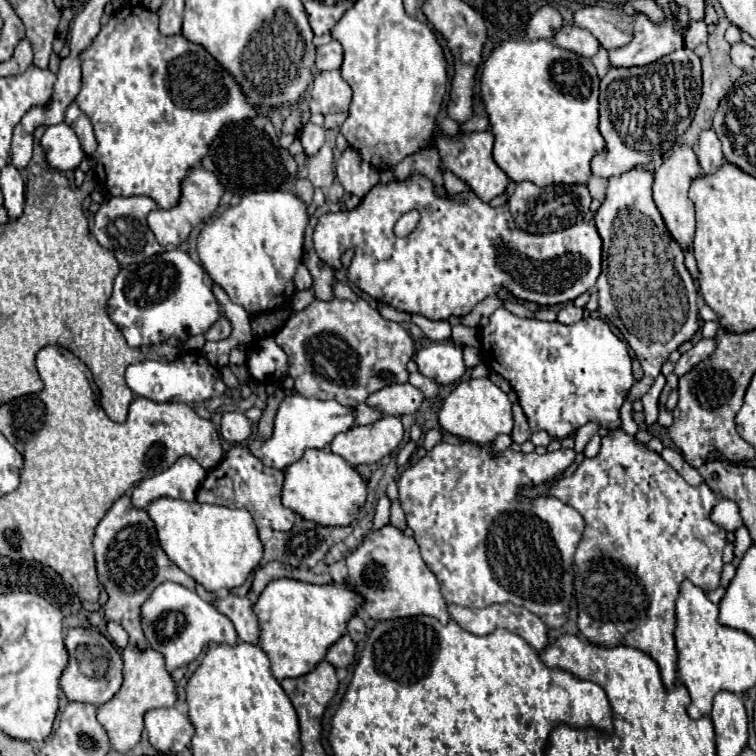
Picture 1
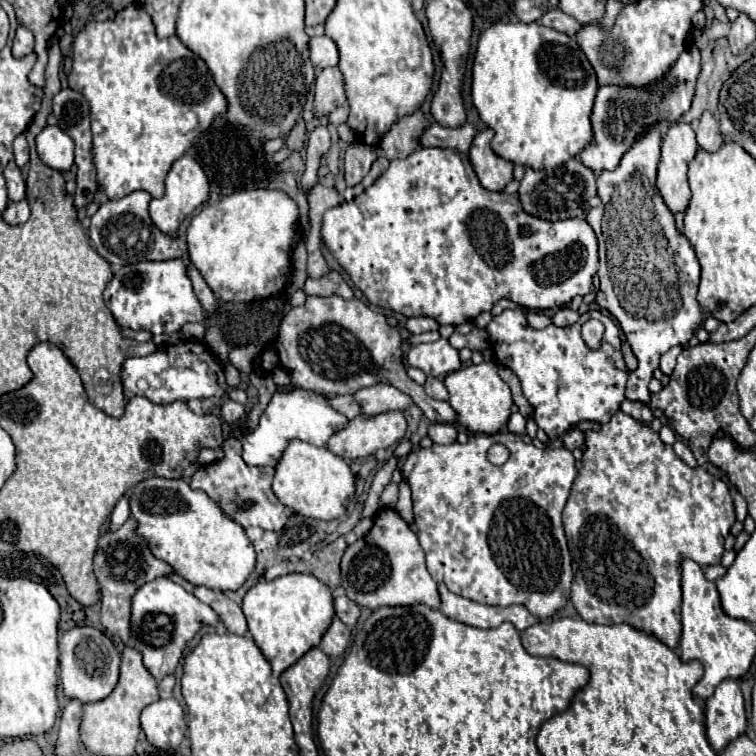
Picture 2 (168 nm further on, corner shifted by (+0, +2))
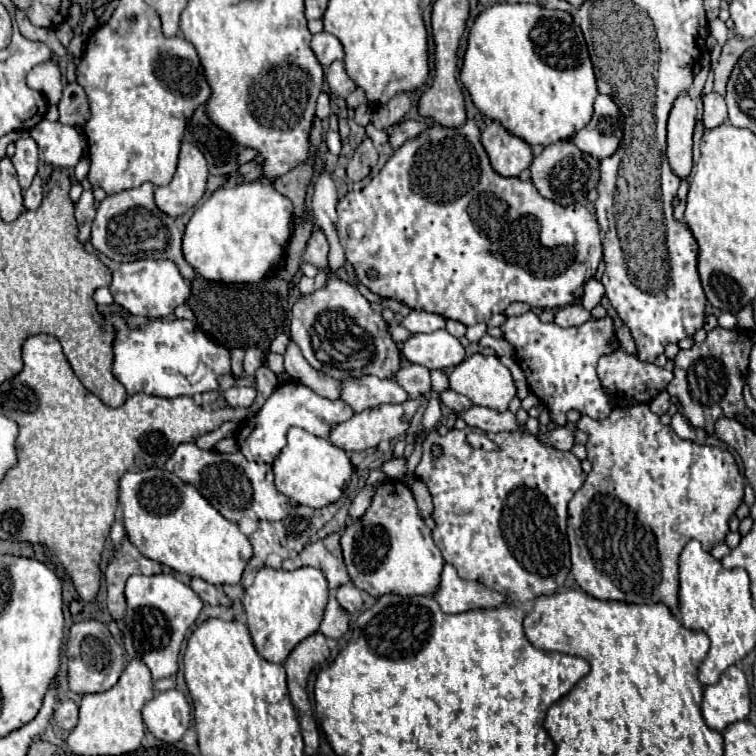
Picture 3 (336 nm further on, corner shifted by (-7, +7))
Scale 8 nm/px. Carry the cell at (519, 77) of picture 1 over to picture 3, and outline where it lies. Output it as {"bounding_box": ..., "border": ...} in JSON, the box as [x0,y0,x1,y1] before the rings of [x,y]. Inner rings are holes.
{"bounding_box":[459,2,599,146],"border":[[[523,2],[493,4],[477,16],[469,30],[459,78],[481,114],[491,120],[499,120],[511,134],[527,140],[531,146],[547,146],[573,138],[579,128],[589,124],[593,114],[593,100],[599,94],[581,28],[573,22],[571,14]]]}

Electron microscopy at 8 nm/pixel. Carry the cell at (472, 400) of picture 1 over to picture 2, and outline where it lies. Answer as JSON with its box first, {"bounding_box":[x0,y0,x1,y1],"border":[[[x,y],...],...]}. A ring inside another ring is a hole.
{"bounding_box":[444,363,512,435],"border":[[[480,363],[462,367],[456,373],[448,373],[444,379],[444,385],[450,393],[450,407],[456,411],[456,423],[472,433],[484,433],[492,435],[502,431],[510,419],[510,407],[512,407],[512,393],[508,385],[500,379],[494,363]]]}

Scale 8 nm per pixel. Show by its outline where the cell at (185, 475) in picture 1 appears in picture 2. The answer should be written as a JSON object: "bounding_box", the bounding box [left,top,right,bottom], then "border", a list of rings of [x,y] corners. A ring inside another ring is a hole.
{"bounding_box":[110,495,130,529],"border":[[[124,495],[124,497],[116,503],[116,507],[114,507],[114,511],[112,511],[110,529],[118,529],[128,517],[130,517],[130,495]]]}

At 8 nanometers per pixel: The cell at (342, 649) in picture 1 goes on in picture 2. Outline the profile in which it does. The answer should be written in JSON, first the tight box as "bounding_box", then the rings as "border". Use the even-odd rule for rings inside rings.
{"bounding_box":[320,617,350,657],"border":[[[334,617],[330,629],[326,631],[326,635],[322,637],[322,643],[320,643],[320,649],[328,655],[328,657],[338,657],[346,651],[350,643],[350,629],[338,619]]]}

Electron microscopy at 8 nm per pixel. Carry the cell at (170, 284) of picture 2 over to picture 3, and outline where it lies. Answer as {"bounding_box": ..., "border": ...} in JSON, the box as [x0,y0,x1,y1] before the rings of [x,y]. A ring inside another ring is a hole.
{"bounding_box":[109,260,189,318],"border":[[[135,260],[117,264],[117,268],[113,268],[109,290],[119,306],[129,310],[133,316],[147,318],[167,318],[179,304],[185,304],[189,296],[189,284],[171,260]]]}

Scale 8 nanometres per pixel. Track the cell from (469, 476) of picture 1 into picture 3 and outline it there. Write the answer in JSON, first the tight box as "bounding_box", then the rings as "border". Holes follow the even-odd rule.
{"bounding_box":[415,426,585,602],"border":[[[469,426],[463,430],[453,428],[447,436],[439,436],[437,430],[427,432],[423,456],[415,470],[415,476],[427,484],[433,496],[433,518],[437,522],[433,540],[441,548],[443,560],[453,564],[459,576],[479,580],[515,602],[529,602],[535,596],[557,592],[571,568],[567,504],[585,482],[581,462],[571,452],[547,448],[535,436],[521,432],[489,432],[487,436],[497,444],[497,450],[475,450],[465,442],[467,432],[471,432]],[[429,440],[439,440],[443,446],[443,454],[437,460],[429,458]]]}

